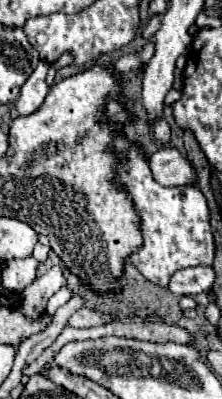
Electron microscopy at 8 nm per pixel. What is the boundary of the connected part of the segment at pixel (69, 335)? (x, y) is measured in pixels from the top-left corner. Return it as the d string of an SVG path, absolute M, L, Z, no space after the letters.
M130 318L124 322L110 322L104 326L94 326L94 328L70 328L66 326L62 330L62 334L58 336L58 340L34 362L30 364L30 368L26 368L26 376L32 376L36 372L42 370L44 364L48 364L54 354L68 342L74 340L96 340L100 336L124 336L124 338L138 338L138 340L146 340L146 342L154 342L154 344L166 344L166 342L176 342L176 344L188 344L194 342L194 338L190 336L188 330L180 328L180 326L170 326L160 322L158 318L150 318L150 320L140 320L140 318Z

